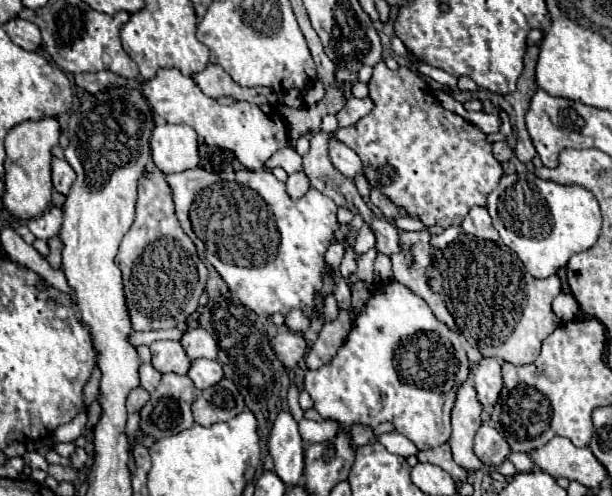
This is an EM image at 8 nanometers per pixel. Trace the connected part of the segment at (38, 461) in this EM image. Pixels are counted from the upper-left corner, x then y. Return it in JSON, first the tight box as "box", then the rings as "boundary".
{"box":[24,451,48,471],"boundary":[[[28,451],[28,453],[24,453],[24,463],[26,463],[30,469],[42,469],[42,471],[48,469],[48,463],[46,463],[44,455],[38,453],[38,451]]]}

